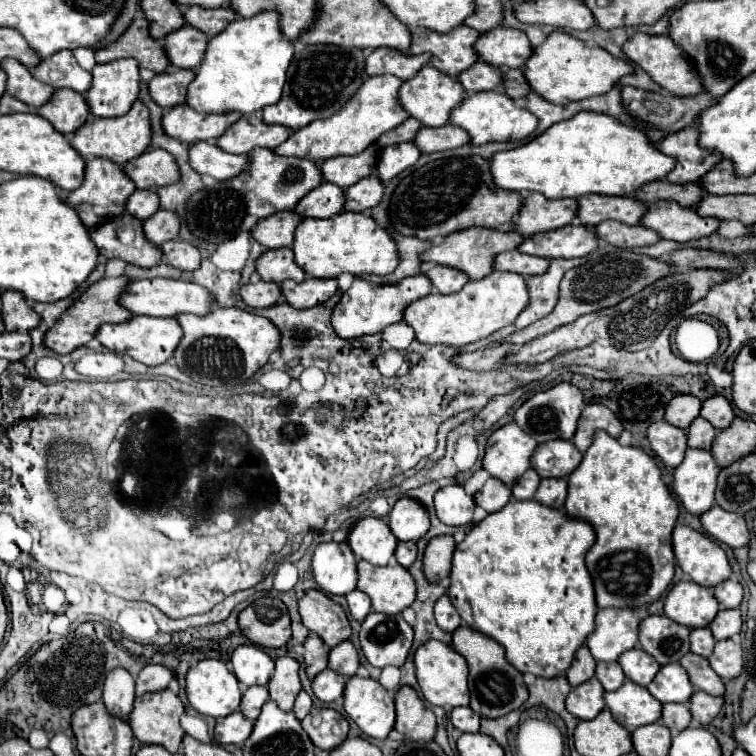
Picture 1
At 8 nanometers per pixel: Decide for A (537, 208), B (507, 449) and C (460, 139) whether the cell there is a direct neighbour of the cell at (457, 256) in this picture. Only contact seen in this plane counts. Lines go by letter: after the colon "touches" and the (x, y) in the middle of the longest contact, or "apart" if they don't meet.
A: touches (518, 233)
B: apart
C: apart

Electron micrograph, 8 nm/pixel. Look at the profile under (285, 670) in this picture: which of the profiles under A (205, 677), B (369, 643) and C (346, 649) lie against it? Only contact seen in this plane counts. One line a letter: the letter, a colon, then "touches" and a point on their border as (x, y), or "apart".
A: apart
B: apart
C: apart

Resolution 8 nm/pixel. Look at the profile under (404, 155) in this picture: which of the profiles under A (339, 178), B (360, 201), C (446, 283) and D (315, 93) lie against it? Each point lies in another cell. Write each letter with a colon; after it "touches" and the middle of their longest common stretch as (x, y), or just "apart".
A: touches (376, 160)
B: touches (378, 178)
C: apart
D: apart

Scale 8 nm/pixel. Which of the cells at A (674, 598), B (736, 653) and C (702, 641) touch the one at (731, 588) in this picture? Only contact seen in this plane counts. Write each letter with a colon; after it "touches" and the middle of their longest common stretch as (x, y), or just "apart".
A: touches (716, 597)
B: apart
C: apart

